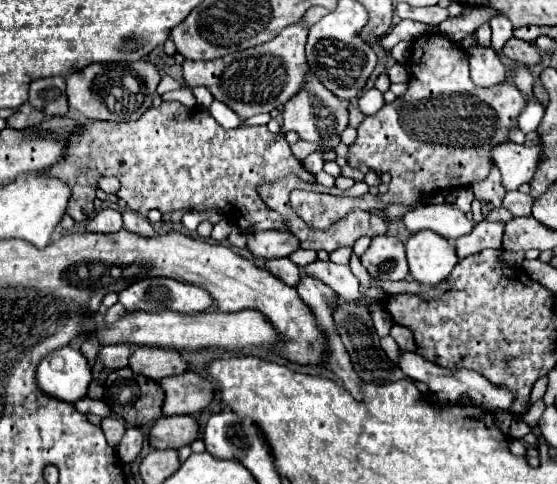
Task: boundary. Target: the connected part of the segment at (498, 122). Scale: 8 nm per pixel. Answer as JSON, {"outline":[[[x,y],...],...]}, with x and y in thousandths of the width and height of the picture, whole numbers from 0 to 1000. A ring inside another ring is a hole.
{"outline":[[[756,74],[738,95],[738,116],[731,124],[738,140],[734,190],[724,202],[713,202],[706,215],[691,215],[677,236],[659,240],[645,264],[641,289],[627,302],[627,339],[637,347],[641,339],[659,339],[666,351],[698,360],[698,393],[691,401],[652,401],[645,409],[605,407],[592,401],[567,399],[548,393],[522,397],[522,430],[555,471],[591,475],[598,459],[623,446],[630,434],[688,434],[698,417],[741,421],[756,413],[756,401],[774,401],[803,388],[842,384],[853,372],[867,372],[878,351],[889,343],[882,314],[889,302],[914,293],[914,273],[928,264],[928,244],[946,219],[946,202],[925,178],[921,149],[910,145],[910,157],[899,174],[860,182],[842,161],[842,128],[838,112],[813,95],[799,74]]]}

